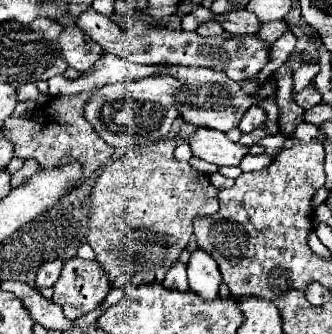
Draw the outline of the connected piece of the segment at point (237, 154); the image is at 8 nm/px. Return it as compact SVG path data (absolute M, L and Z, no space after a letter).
M198 128L190 138L190 148L196 158L216 166L238 166L240 160L250 154L250 146L232 142L224 132L212 128Z

